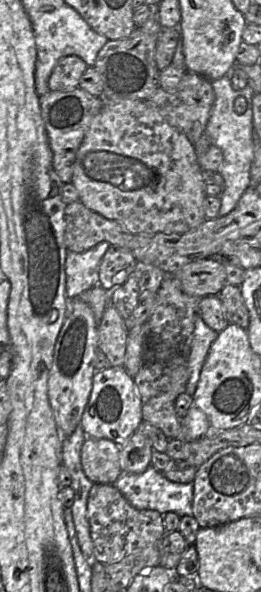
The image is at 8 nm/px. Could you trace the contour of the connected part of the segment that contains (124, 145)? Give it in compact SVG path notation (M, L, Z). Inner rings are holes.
M104 100L77 150L71 183L78 192L79 202L107 219L120 222L133 234L182 234L207 219L205 175L193 143L168 124L147 100Z

